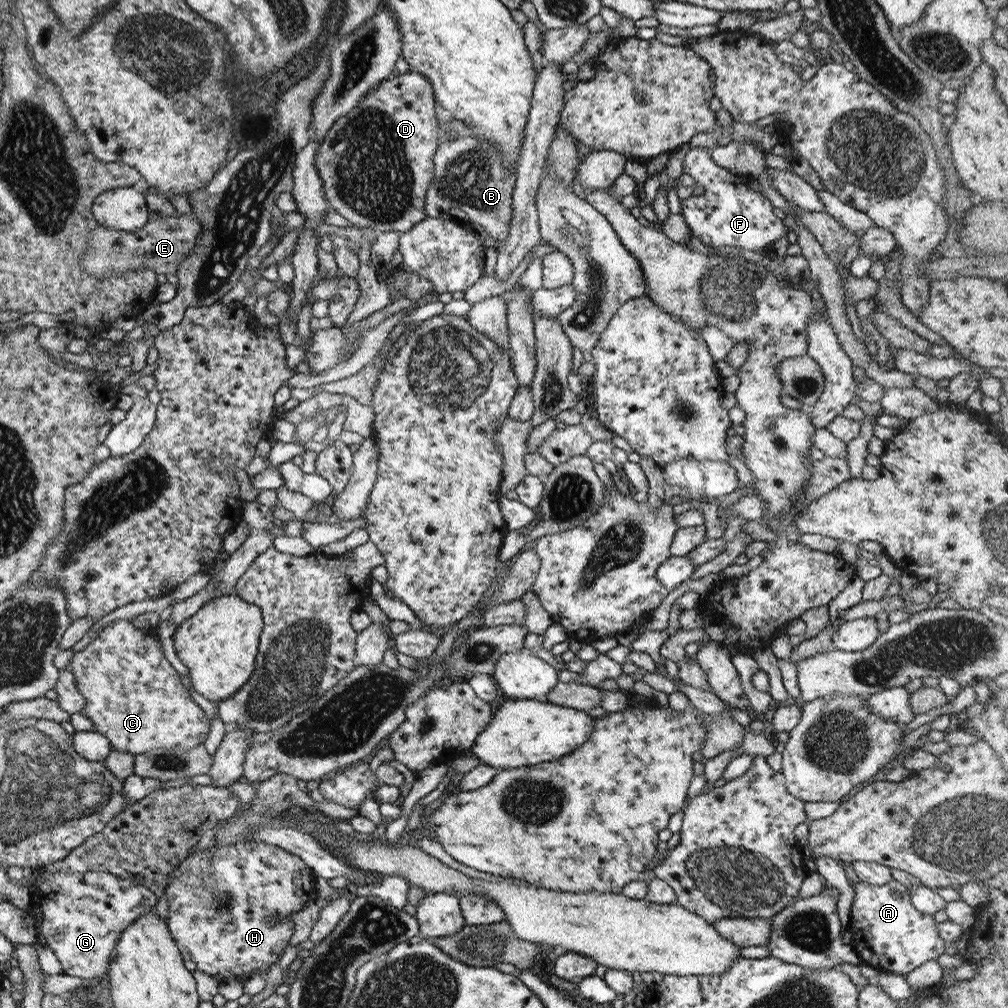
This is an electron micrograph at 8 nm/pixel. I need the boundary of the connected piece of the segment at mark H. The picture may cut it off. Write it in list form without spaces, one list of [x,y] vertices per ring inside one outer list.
[[[252,841],[239,844],[230,844],[230,846],[212,846],[210,850],[196,851],[180,864],[180,868],[176,868],[170,876],[168,876],[168,886],[166,886],[166,898],[169,902],[169,920],[168,928],[176,946],[180,950],[183,960],[193,960],[196,968],[212,975],[220,982],[238,981],[241,983],[250,980],[256,974],[262,974],[266,968],[270,968],[278,960],[278,956],[282,954],[288,946],[288,941],[294,934],[293,923],[290,922],[290,915],[302,910],[305,906],[312,902],[317,896],[312,884],[314,880],[314,872],[304,861],[295,854],[274,846],[264,841]]]

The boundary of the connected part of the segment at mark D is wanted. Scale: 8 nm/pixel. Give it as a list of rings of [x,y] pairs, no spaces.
[[[411,70],[384,80],[372,88],[349,114],[334,120],[326,132],[320,149],[316,151],[314,165],[322,180],[325,199],[333,210],[347,218],[352,225],[385,232],[409,232],[418,221],[427,217],[426,194],[434,179],[434,155],[439,147],[439,124],[436,118],[436,97],[430,81],[422,73]]]

